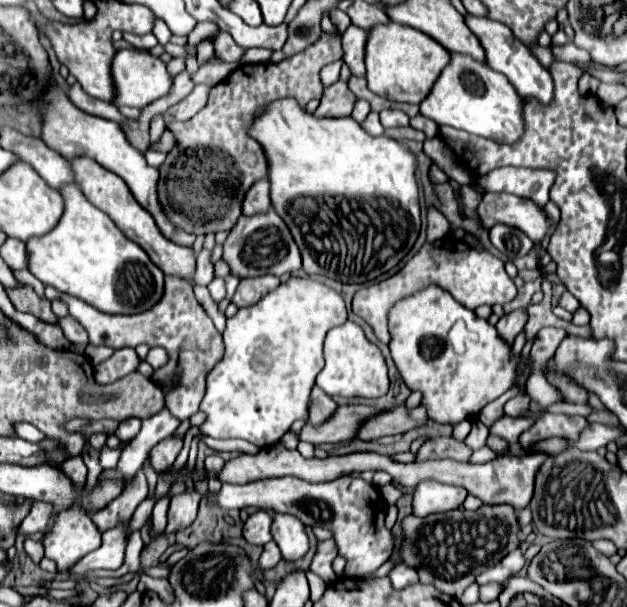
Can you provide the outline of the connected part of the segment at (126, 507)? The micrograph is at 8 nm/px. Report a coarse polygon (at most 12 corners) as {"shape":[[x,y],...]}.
{"shape":[[138,470],[134,482],[102,512],[92,516],[106,532],[118,520],[130,520],[146,498],[148,482]]}

